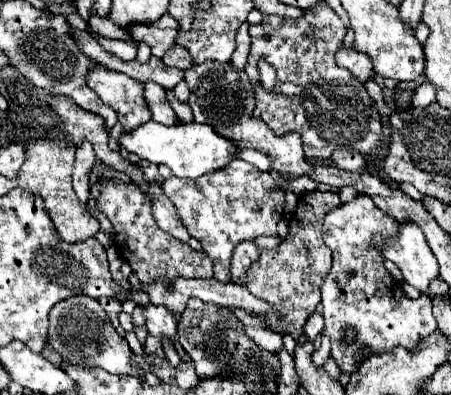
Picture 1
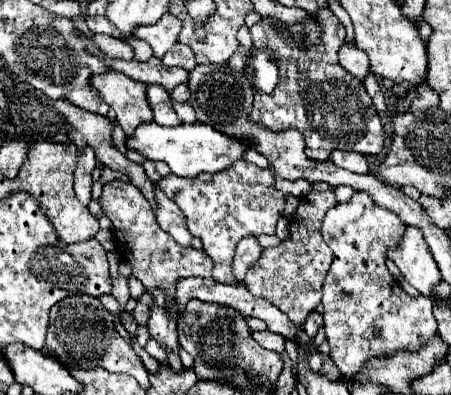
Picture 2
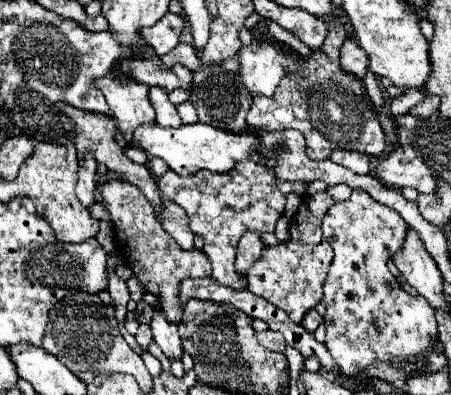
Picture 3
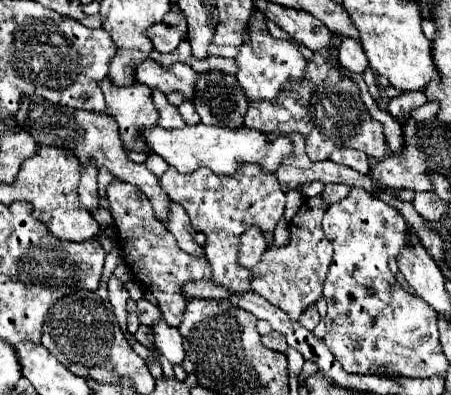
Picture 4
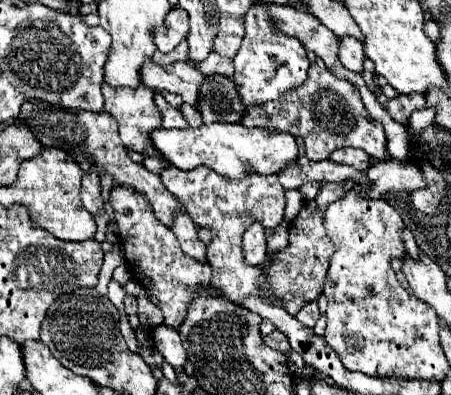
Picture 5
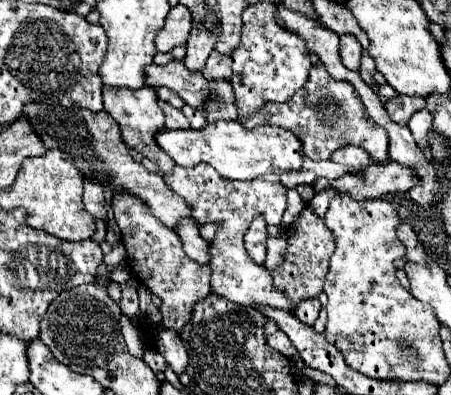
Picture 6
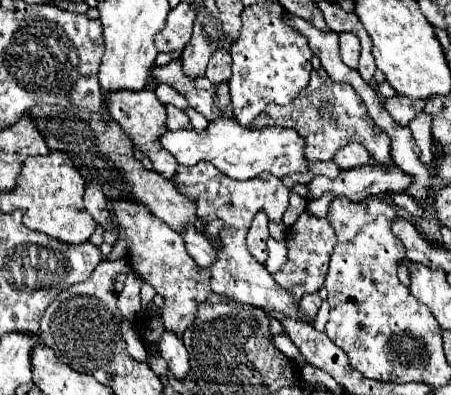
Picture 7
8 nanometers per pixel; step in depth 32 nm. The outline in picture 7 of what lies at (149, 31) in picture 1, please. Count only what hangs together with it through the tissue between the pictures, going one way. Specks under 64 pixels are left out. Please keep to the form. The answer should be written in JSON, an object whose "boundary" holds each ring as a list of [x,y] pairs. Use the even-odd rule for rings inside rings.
{"boundary":[[[180,2],[176,8],[172,8],[166,20],[166,28],[160,30],[154,38],[158,52],[164,52],[164,54],[180,52],[188,44],[188,38],[192,36],[196,14],[198,14],[196,4]]]}

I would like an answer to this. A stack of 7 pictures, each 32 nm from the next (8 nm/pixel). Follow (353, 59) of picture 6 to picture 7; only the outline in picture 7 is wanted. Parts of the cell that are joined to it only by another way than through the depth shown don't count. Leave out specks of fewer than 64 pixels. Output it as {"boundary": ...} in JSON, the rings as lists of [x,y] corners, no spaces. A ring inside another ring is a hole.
{"boundary":[[[340,32],[340,54],[346,66],[358,68],[358,58],[360,58],[360,40],[352,32]]]}

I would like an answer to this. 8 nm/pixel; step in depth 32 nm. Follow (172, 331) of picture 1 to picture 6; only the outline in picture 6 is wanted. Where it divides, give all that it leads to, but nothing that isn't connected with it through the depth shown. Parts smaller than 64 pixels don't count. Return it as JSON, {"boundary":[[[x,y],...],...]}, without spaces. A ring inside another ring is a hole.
{"boundary":[[[166,328],[160,332],[158,340],[156,340],[156,348],[158,352],[166,358],[168,366],[174,370],[174,374],[182,376],[188,368],[188,352],[180,340],[180,336],[176,332],[168,332]]]}

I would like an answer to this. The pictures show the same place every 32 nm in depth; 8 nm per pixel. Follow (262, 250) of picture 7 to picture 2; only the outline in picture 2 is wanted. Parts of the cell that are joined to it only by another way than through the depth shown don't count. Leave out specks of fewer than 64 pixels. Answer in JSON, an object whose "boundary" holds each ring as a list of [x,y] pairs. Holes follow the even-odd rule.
{"boundary":[[[246,236],[238,242],[236,256],[234,256],[234,272],[238,280],[244,280],[246,270],[260,258],[260,254],[262,254],[262,248],[256,236]]]}

